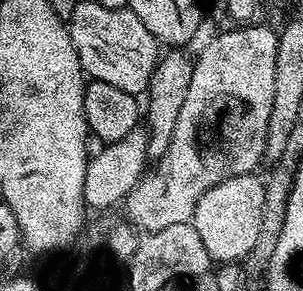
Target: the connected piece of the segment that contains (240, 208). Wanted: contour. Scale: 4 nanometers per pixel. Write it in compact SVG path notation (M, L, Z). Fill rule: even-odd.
M256 173L234 175L206 191L198 199L198 207L192 216L191 225L202 239L202 247L216 263L240 263L252 247L261 228L263 180Z

